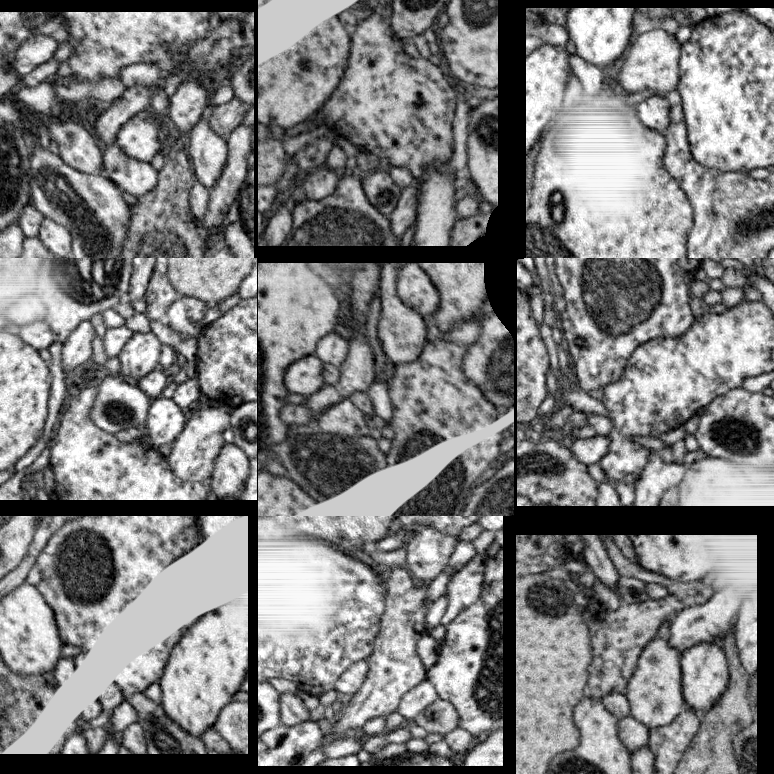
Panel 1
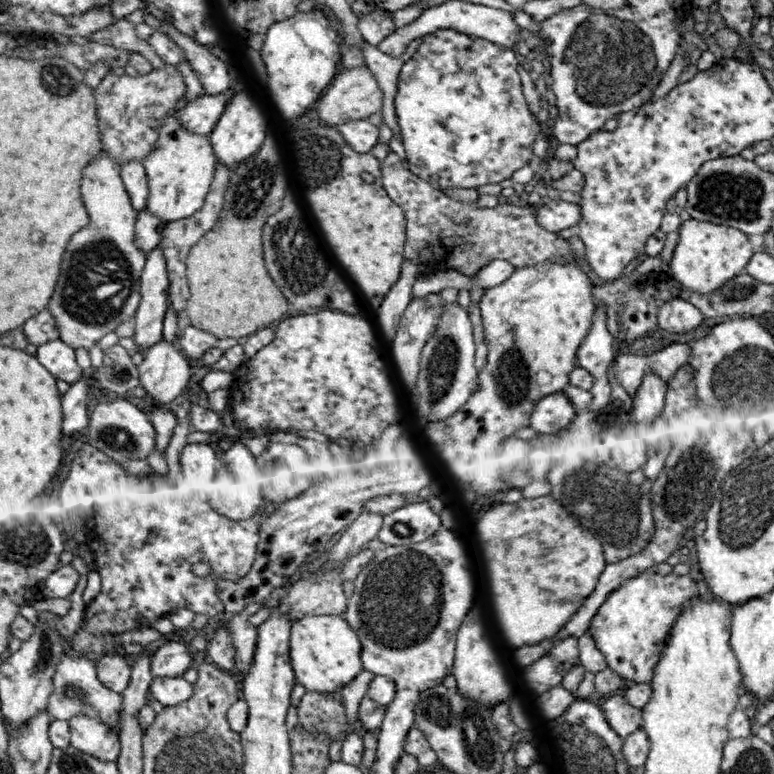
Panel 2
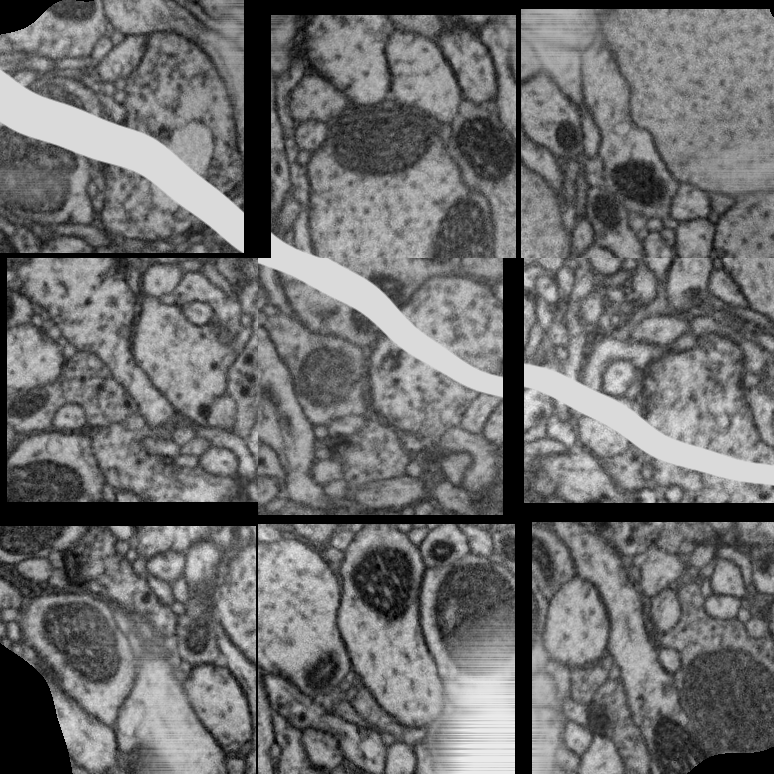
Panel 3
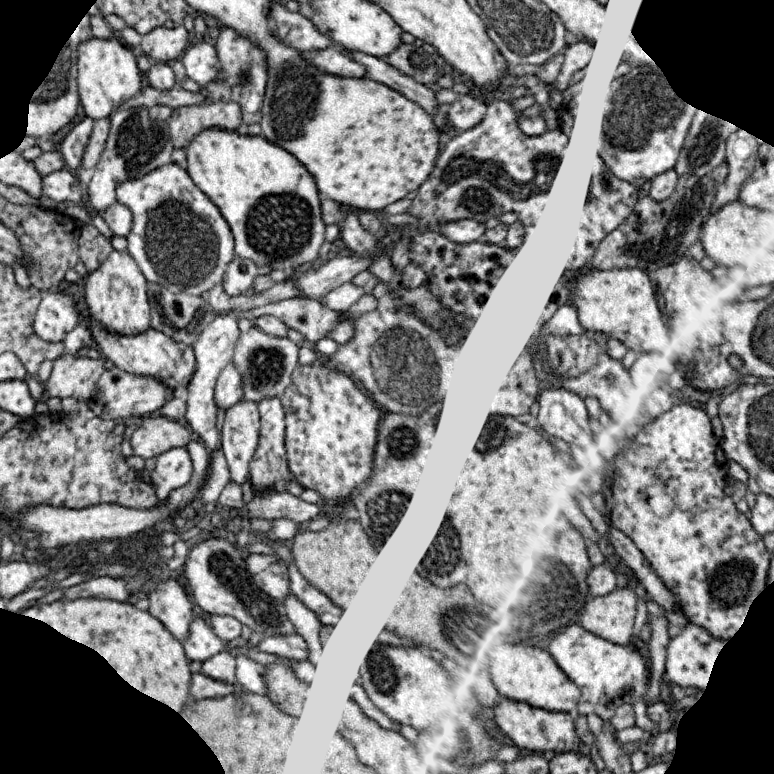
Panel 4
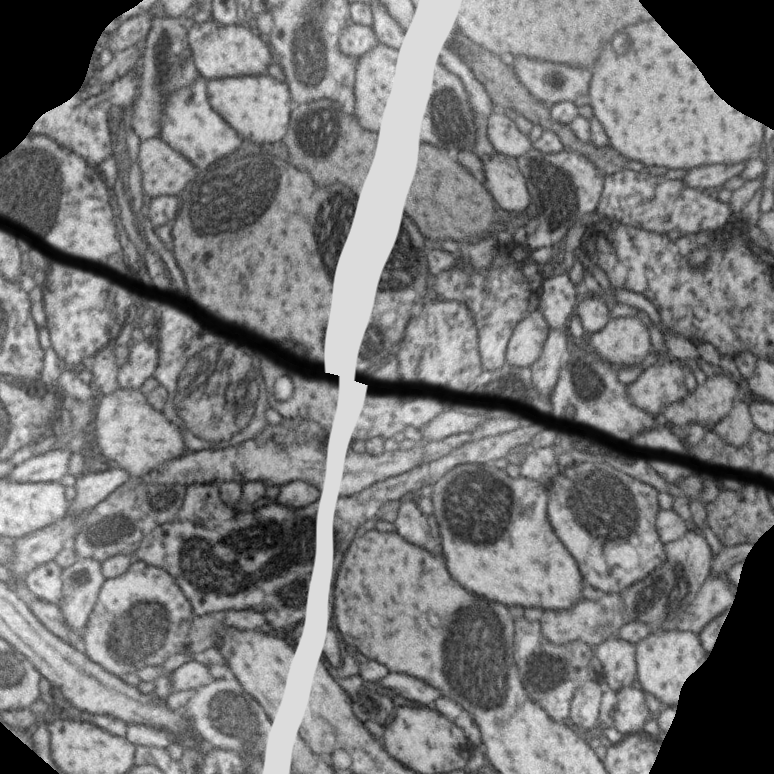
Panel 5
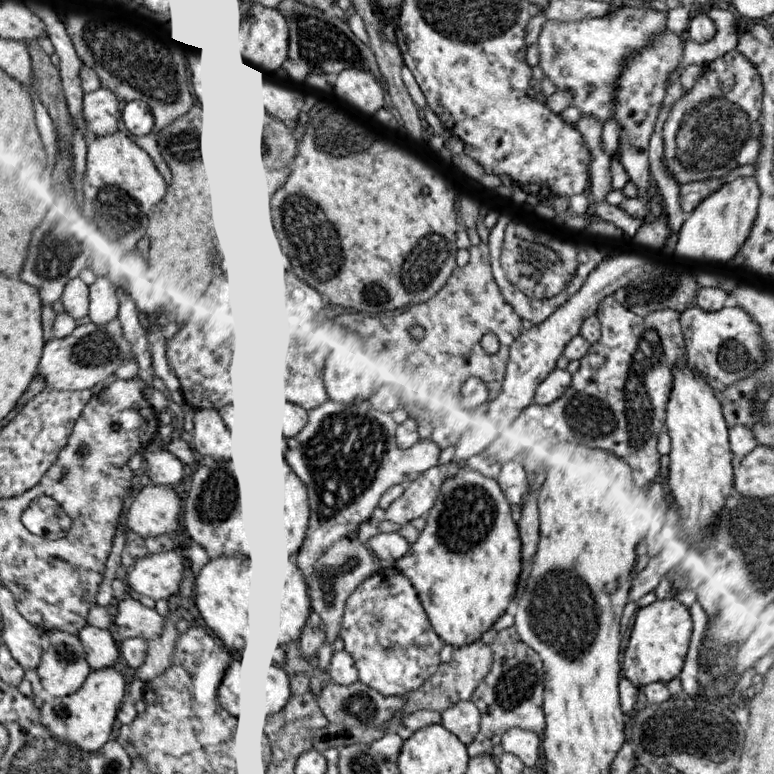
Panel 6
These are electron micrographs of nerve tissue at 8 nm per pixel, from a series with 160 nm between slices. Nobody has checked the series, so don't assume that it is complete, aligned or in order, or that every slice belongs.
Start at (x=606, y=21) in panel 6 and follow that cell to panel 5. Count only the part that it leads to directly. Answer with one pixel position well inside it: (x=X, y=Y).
(x=3, y=247)

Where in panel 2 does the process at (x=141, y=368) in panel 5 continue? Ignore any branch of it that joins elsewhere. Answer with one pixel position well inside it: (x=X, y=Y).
(x=555, y=216)

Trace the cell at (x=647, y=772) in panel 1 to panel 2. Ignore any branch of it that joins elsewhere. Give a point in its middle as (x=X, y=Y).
(x=147, y=324)

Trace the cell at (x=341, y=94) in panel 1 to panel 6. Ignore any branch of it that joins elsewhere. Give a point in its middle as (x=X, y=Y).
(x=656, y=647)

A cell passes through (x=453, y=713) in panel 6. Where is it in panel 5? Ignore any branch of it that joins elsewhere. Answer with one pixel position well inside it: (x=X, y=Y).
(x=619, y=657)

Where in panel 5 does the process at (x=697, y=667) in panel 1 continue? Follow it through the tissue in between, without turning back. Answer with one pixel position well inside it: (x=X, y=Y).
(x=219, y=51)

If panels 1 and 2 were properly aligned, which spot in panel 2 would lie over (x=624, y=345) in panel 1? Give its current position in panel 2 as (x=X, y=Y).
(x=612, y=108)

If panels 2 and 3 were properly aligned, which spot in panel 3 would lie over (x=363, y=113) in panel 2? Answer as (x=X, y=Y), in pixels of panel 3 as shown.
(x=296, y=123)

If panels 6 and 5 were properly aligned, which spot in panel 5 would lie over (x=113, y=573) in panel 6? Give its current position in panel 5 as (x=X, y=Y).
(x=699, y=343)

